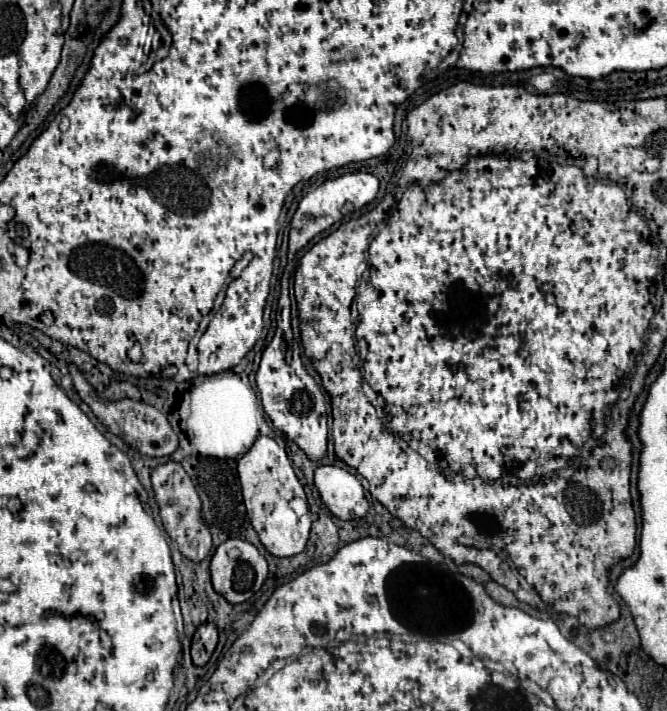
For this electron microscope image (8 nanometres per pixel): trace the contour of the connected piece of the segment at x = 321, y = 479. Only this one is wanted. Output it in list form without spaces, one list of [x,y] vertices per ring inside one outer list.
[[[318,466],[314,484],[322,502],[340,520],[362,518],[368,512],[368,500],[360,480],[338,466]]]

